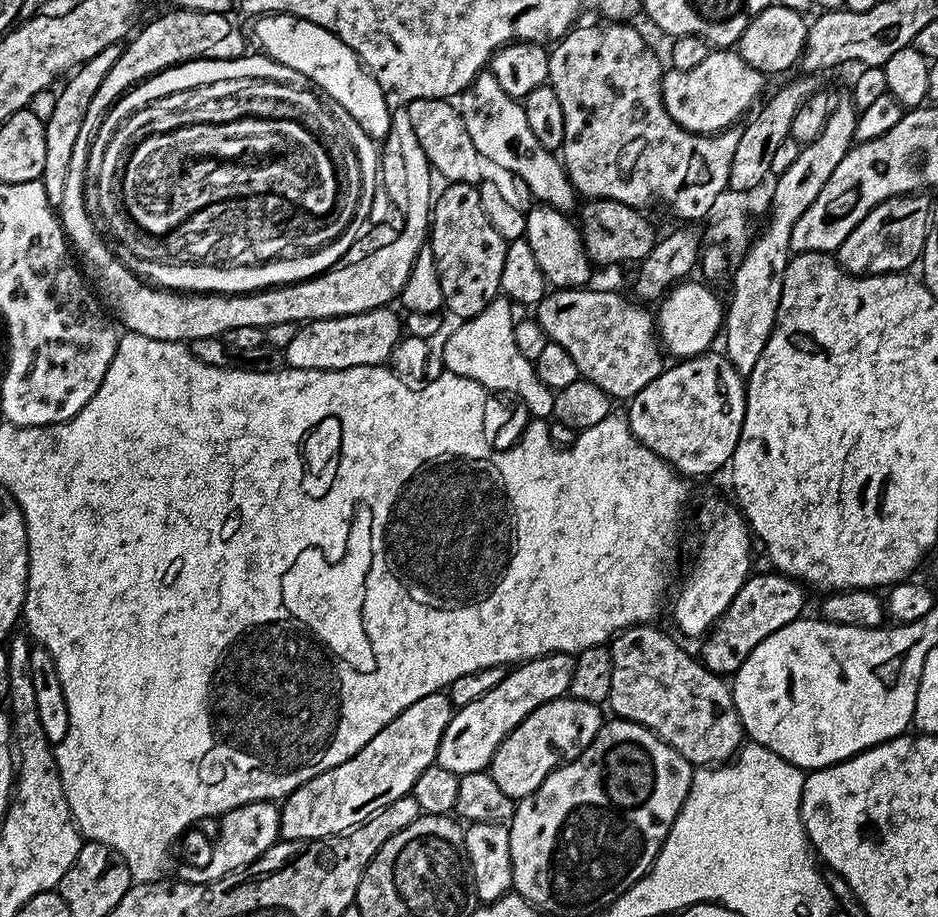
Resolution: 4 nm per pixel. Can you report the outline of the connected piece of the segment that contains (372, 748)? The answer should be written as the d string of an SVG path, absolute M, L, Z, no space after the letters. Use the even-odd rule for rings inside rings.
M443 691L426 694L426 698L414 702L414 706L402 710L402 714L398 714L385 728L378 730L378 734L374 734L374 738L370 738L370 742L366 742L366 746L362 746L362 750L358 750L354 758L310 778L310 782L295 788L279 805L281 837L286 840L317 840L338 836L366 822L374 813L390 806L390 802L398 802L398 798L409 795L422 770L436 763L438 746L442 742L446 726L450 726L453 711L451 700Z

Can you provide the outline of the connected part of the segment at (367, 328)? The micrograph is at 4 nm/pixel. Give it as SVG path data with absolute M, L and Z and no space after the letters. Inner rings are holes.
M385 306L349 316L328 316L324 320L310 320L301 323L298 334L294 334L293 340L290 341L290 346L286 346L282 350L287 367L329 372L330 370L346 370L354 366L383 365L402 337L401 317L399 315L396 317L391 312L392 310L391 307Z

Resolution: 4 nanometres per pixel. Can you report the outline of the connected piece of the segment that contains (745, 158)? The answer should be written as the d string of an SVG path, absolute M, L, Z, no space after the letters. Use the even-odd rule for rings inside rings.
M800 74L797 80L782 85L768 101L765 99L755 109L756 117L745 128L739 129L738 150L734 150L734 162L730 162L729 189L746 190L750 186L757 185L765 173L770 171L770 161L773 160L778 145L786 142L786 138L792 135L790 122L794 122L794 114L798 114L798 106L802 106L802 102L806 102L806 98L810 98L815 92L821 91L820 80L821 77L816 74Z

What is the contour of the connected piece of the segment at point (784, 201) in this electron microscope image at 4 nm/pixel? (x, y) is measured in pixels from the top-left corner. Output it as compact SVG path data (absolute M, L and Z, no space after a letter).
M844 98L840 105L833 107L826 118L826 126L822 126L822 134L814 142L803 145L790 170L786 170L777 178L772 207L767 213L764 229L755 233L744 255L739 257L730 276L732 301L727 301L724 322L722 325L723 351L728 361L736 367L741 377L748 377L754 370L754 362L762 358L762 350L766 350L766 342L774 330L774 322L778 314L778 306L782 298L782 278L786 274L786 266L793 255L790 246L790 234L794 234L794 222L806 214L806 206L818 198L822 186L834 174L838 162L848 153L854 141L858 109L851 99Z

